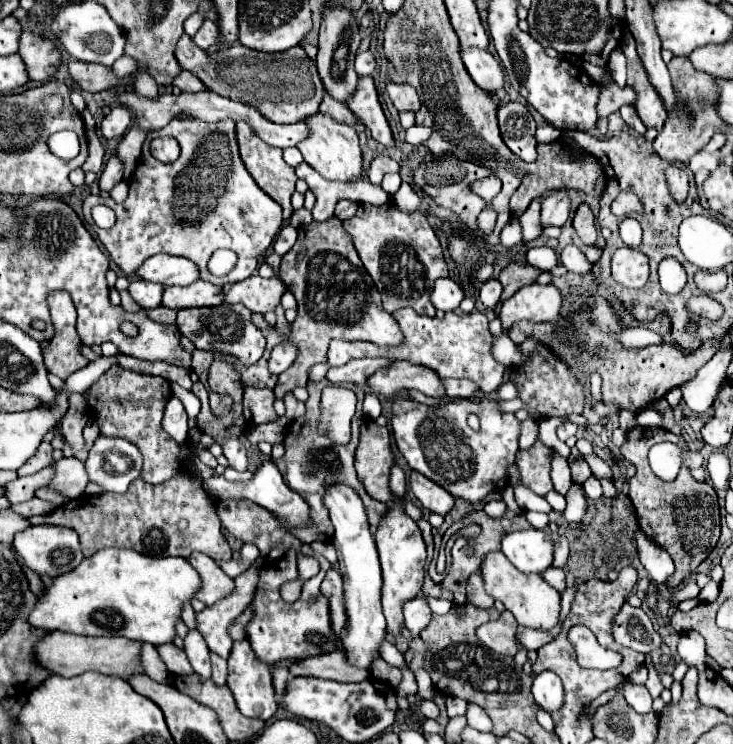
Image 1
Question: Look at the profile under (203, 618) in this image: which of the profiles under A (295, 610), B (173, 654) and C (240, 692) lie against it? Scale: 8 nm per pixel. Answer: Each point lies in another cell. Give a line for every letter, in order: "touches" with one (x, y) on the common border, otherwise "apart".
A: touches (255, 584)
B: apart
C: touches (230, 650)

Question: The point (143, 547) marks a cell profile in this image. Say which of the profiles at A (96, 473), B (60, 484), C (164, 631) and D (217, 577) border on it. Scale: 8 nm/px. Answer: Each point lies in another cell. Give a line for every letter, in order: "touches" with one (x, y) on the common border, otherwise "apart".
A: touches (124, 491)
B: touches (77, 496)
C: touches (137, 551)
D: touches (203, 553)

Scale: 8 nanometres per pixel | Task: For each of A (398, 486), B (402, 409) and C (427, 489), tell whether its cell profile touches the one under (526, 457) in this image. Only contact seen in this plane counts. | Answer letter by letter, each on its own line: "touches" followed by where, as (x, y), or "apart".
A: apart
B: touches (515, 456)
C: apart

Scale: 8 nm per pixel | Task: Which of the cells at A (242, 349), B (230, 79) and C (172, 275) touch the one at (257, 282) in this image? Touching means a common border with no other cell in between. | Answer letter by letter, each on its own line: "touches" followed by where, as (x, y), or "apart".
A: touches (241, 305)
B: apart
C: apart

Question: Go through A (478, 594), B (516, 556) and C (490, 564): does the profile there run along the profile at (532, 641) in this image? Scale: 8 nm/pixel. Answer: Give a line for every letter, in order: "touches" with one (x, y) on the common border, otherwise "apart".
A: apart
B: apart
C: touches (536, 628)

